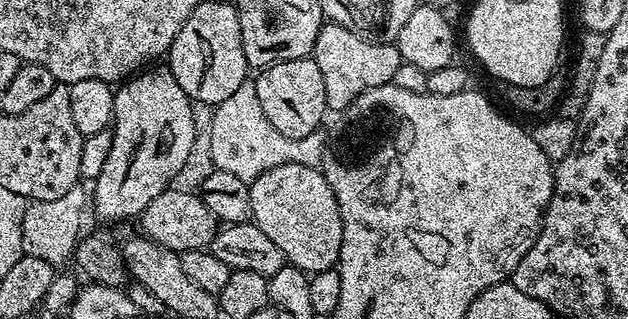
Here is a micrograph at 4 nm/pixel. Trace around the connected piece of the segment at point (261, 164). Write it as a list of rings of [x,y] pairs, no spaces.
[[[246,81],[243,85],[239,85],[239,89],[235,89],[235,93],[227,97],[227,101],[216,104],[212,111],[213,120],[209,123],[209,155],[213,158],[212,166],[216,170],[235,173],[235,177],[249,181],[261,172],[284,163],[317,167],[322,162],[322,155],[327,146],[327,135],[326,133],[324,135],[324,130],[318,129],[315,133],[307,133],[307,137],[302,139],[283,137],[283,133],[276,131],[267,121],[267,117],[263,117],[259,105],[255,102],[255,87],[252,82]]]

